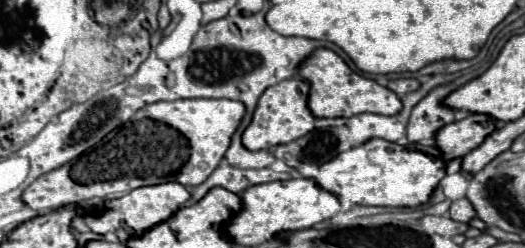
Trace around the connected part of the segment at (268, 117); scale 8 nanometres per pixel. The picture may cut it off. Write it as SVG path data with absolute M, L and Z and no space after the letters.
M299 76L279 82L277 86L271 86L269 90L265 90L257 102L251 124L245 128L241 136L243 146L247 150L269 150L273 146L293 142L309 134L311 130L315 130L317 118L307 108L307 94L309 94L309 84Z

